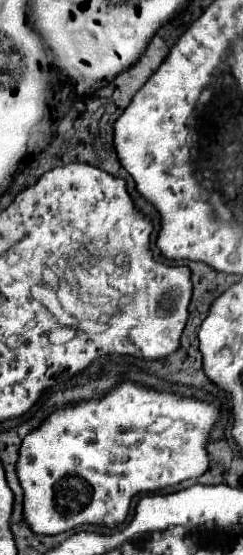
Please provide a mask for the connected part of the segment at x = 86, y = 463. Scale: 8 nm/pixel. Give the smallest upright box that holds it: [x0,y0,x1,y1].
[17,381,219,535]

